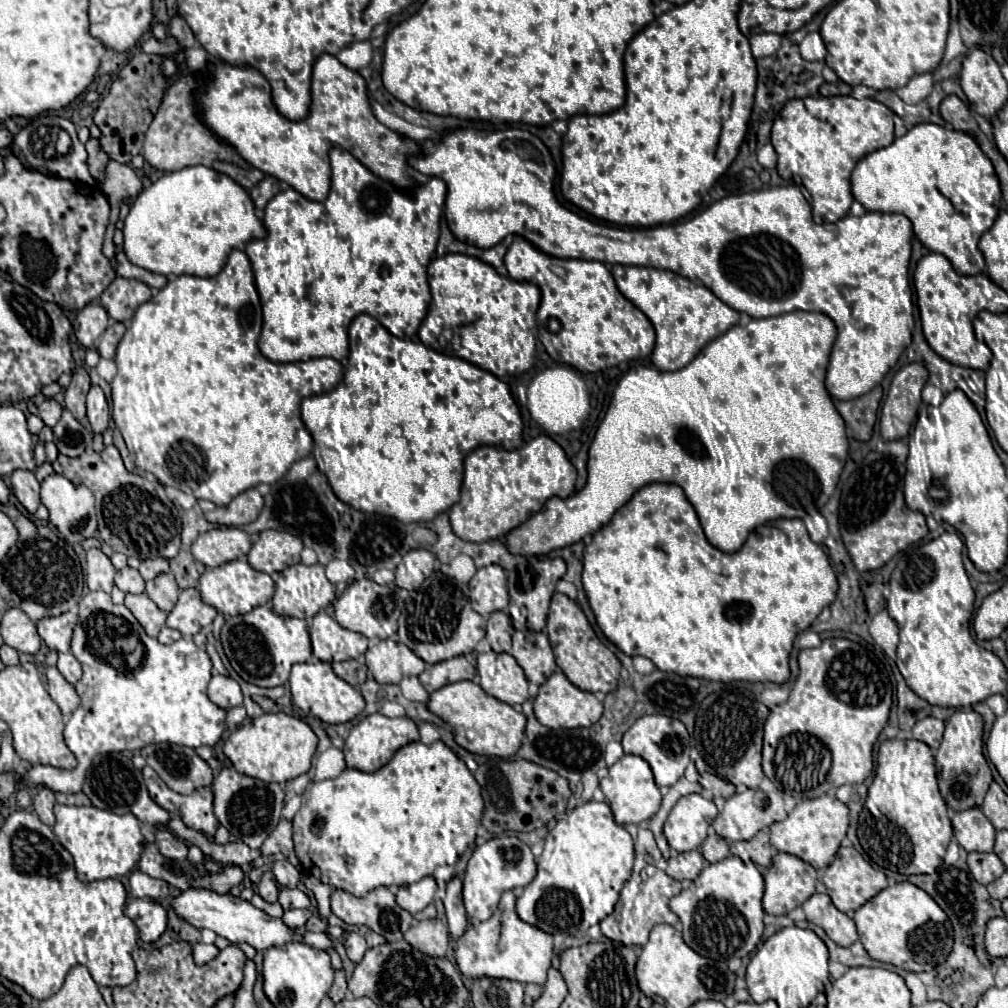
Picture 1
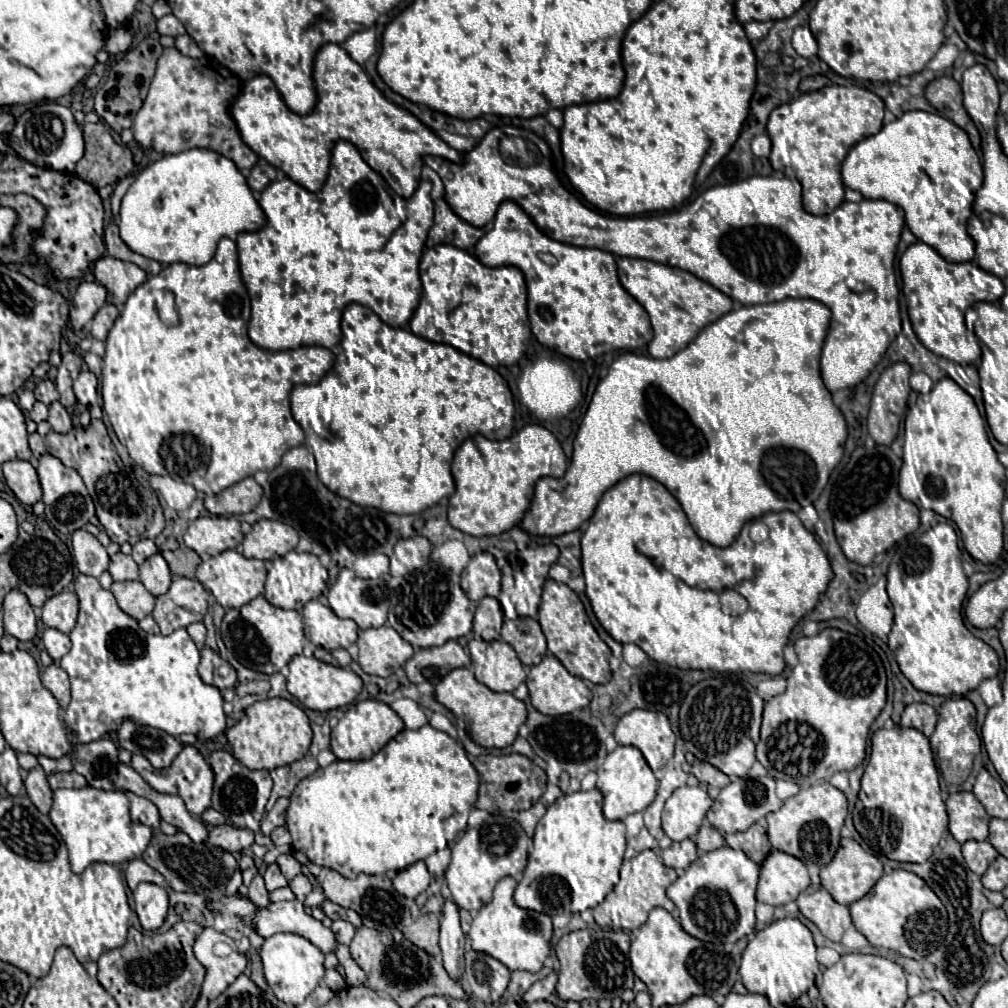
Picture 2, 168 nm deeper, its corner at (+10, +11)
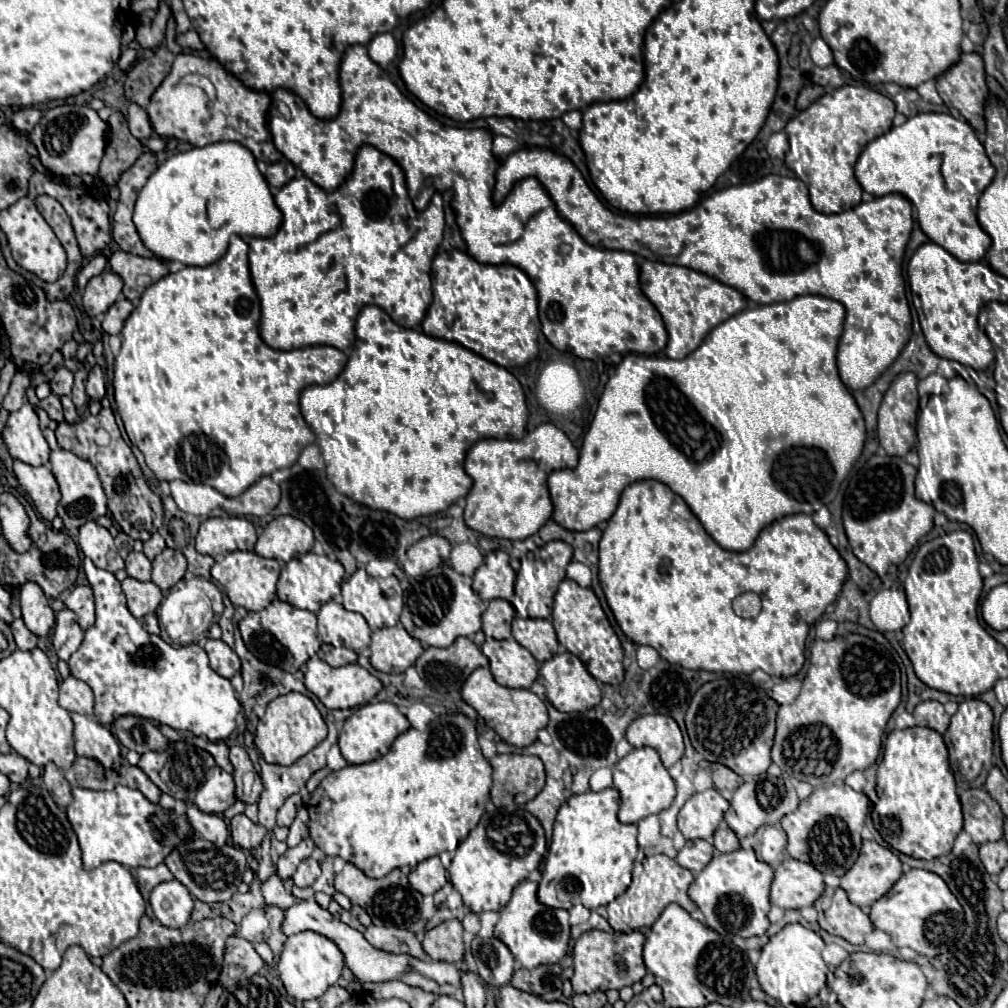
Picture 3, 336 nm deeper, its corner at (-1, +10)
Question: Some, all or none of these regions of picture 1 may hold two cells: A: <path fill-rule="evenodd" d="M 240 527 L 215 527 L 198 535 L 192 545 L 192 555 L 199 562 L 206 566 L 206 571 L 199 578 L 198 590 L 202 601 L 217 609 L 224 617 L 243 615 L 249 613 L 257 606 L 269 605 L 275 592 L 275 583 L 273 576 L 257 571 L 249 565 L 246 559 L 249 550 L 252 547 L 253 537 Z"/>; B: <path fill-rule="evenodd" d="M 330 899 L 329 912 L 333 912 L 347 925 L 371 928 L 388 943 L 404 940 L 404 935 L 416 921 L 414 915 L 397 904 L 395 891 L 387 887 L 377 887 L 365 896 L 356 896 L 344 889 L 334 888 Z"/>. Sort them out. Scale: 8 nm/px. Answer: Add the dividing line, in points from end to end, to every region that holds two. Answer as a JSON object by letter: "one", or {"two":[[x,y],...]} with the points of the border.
{"A":{"two":[[245,559],[236,558],[212,568],[206,568]]},"B":"one"}

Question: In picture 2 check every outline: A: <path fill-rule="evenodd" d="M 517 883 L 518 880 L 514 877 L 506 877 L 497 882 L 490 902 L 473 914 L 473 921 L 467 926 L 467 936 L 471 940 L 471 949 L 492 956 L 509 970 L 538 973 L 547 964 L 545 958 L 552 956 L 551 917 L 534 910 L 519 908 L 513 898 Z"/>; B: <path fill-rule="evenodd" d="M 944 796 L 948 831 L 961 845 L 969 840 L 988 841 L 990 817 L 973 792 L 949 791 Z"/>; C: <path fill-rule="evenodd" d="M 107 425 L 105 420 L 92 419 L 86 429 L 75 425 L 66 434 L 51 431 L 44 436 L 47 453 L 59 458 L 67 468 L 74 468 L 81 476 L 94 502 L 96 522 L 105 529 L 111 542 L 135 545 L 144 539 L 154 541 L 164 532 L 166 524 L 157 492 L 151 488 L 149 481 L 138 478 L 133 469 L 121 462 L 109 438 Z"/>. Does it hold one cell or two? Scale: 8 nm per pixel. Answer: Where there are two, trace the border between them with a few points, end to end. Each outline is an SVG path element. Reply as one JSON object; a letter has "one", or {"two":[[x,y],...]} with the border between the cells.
{"A":"one","B":"one","C":"one"}

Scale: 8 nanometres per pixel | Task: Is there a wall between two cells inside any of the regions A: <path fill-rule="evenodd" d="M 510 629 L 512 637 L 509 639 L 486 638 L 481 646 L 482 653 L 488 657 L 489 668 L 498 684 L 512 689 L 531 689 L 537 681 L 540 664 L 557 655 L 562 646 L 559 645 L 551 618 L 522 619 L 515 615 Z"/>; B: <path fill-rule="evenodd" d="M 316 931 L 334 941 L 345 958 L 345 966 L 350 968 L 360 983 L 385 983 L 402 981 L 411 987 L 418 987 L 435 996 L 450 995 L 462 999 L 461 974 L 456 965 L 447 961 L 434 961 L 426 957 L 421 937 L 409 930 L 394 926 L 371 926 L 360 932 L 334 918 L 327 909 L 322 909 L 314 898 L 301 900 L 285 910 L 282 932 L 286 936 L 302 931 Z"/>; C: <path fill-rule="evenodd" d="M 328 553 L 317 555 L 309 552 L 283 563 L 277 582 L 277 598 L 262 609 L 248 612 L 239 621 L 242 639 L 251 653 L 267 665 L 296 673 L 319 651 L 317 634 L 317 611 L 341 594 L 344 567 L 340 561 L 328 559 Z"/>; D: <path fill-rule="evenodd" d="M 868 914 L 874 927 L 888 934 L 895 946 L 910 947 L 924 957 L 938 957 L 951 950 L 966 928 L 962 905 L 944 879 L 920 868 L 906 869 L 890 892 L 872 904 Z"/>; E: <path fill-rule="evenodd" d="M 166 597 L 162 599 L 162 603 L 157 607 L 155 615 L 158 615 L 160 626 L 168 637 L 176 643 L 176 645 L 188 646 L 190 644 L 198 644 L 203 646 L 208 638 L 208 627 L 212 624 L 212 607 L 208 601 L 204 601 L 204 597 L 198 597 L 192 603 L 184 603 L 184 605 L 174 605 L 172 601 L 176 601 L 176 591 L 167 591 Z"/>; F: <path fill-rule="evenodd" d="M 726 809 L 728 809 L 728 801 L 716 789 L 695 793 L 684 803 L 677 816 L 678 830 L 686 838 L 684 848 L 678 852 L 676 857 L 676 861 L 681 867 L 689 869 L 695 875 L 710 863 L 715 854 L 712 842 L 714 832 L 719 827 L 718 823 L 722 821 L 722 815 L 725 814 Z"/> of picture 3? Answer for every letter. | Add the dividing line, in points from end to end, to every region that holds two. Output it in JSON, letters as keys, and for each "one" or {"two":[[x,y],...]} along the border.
{"A":{"two":[[512,637],[527,650],[539,664]]},"B":{"two":[[363,932],[363,936],[370,943],[384,951],[407,953],[420,959],[427,958]]},"C":{"two":[[277,598],[297,607],[316,614]]},"D":"one","E":"one","F":{"two":[[686,840],[704,838],[711,841]]}}

